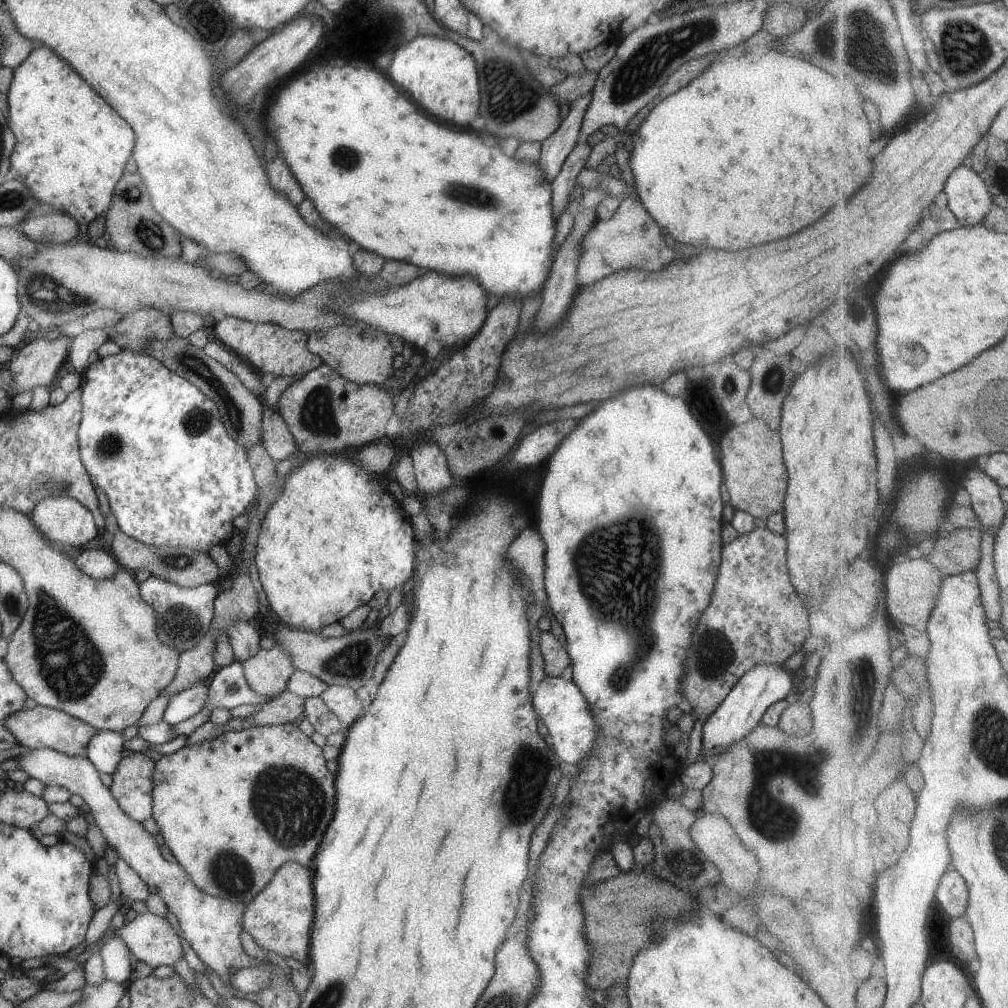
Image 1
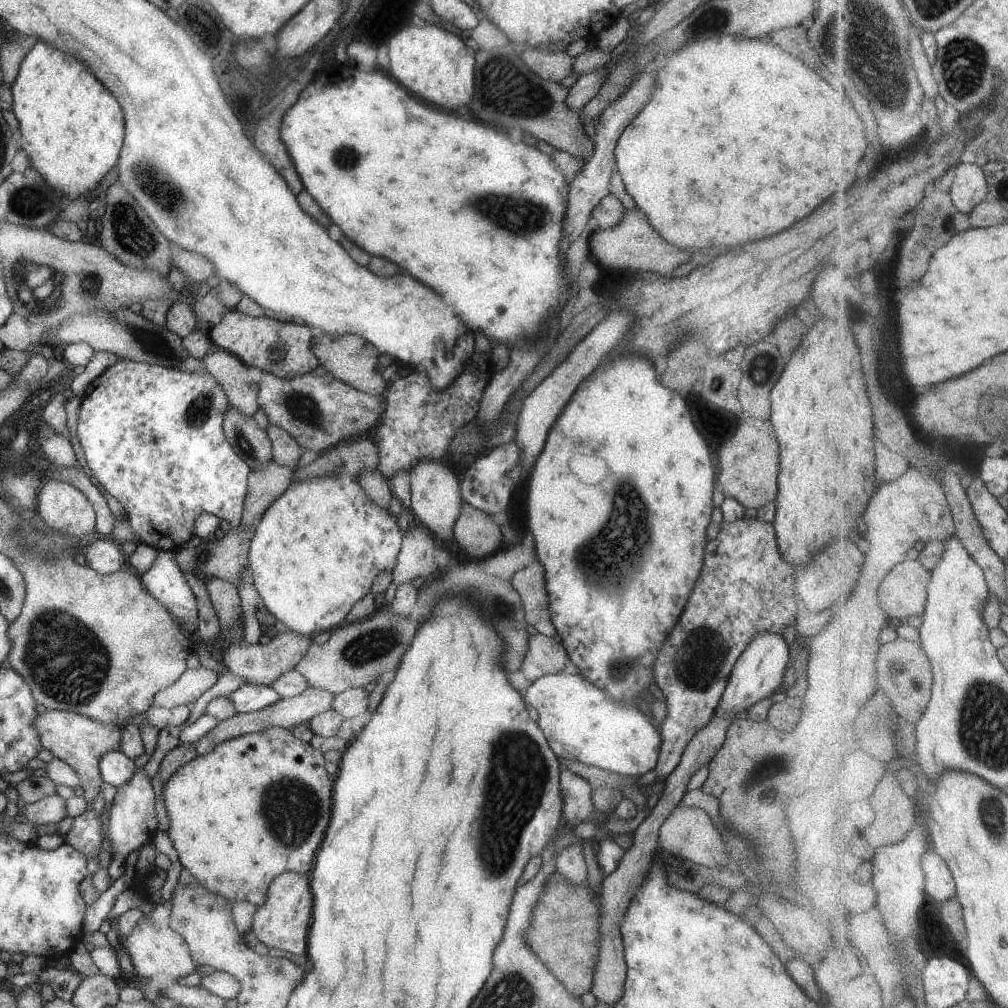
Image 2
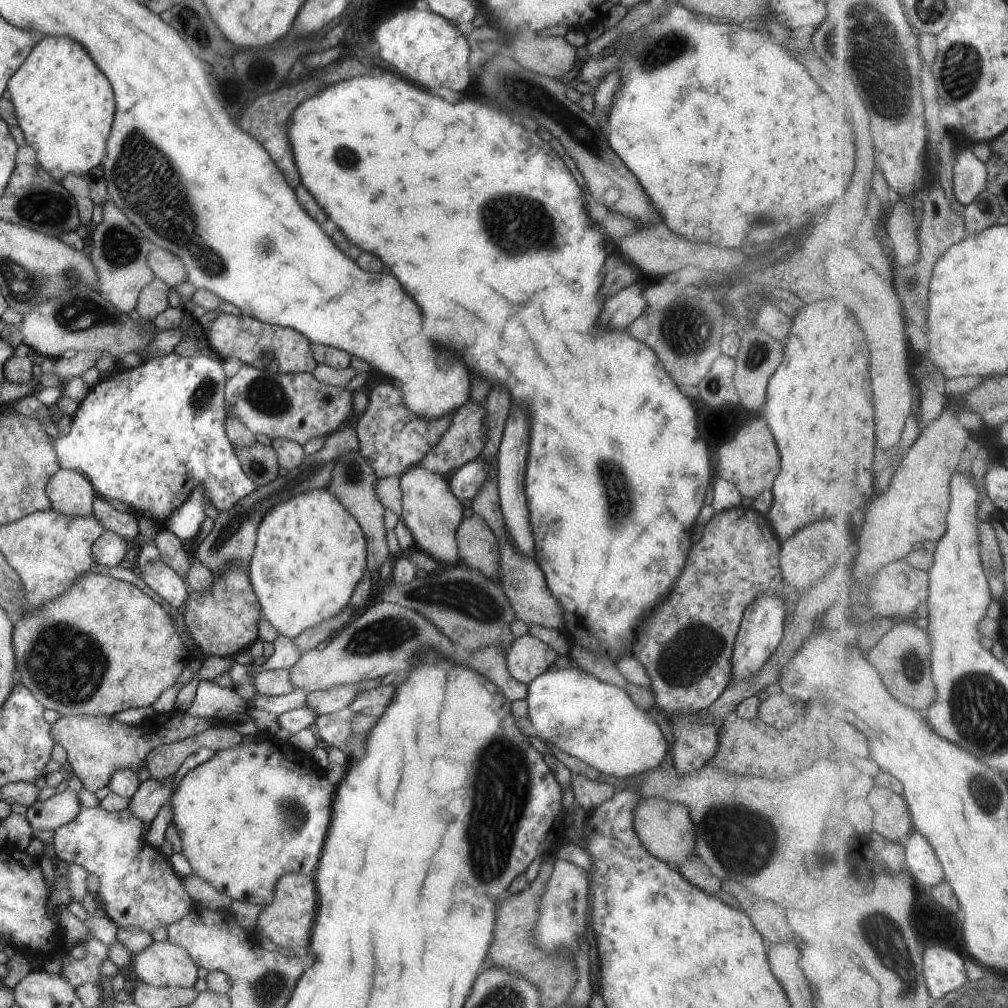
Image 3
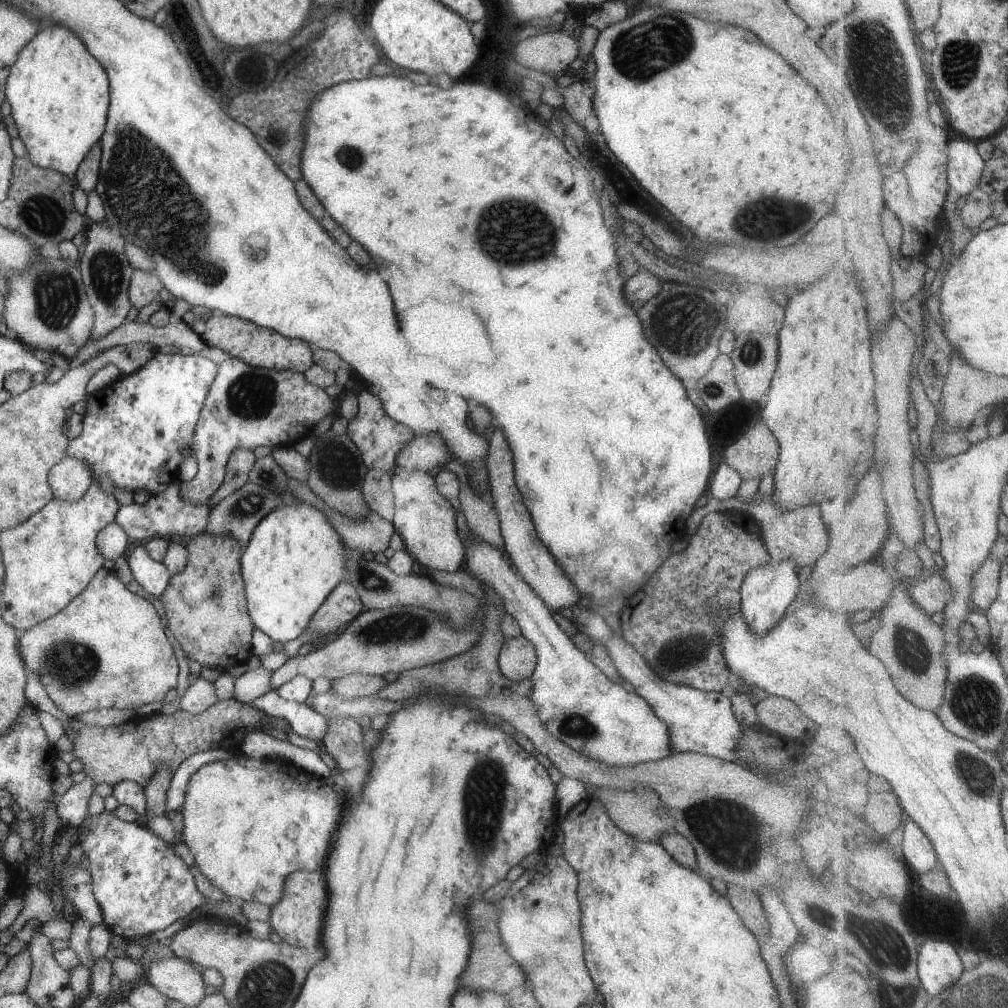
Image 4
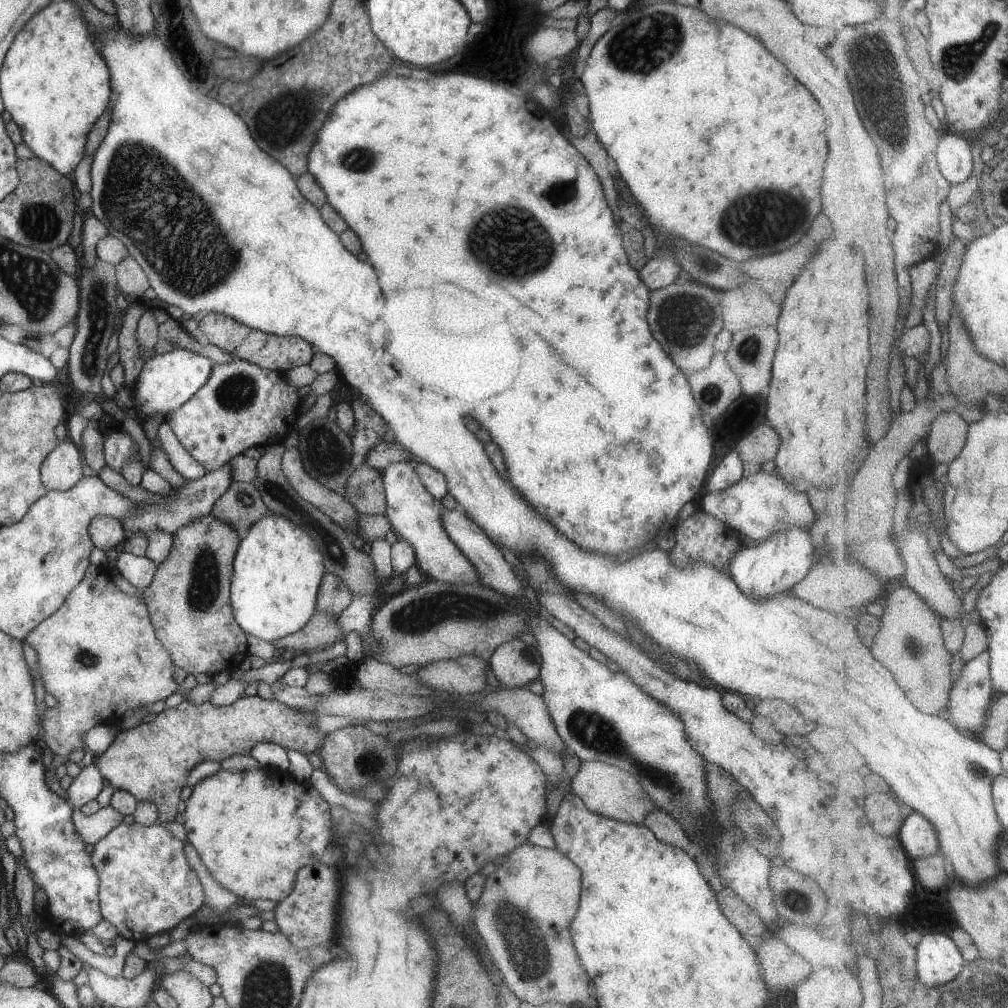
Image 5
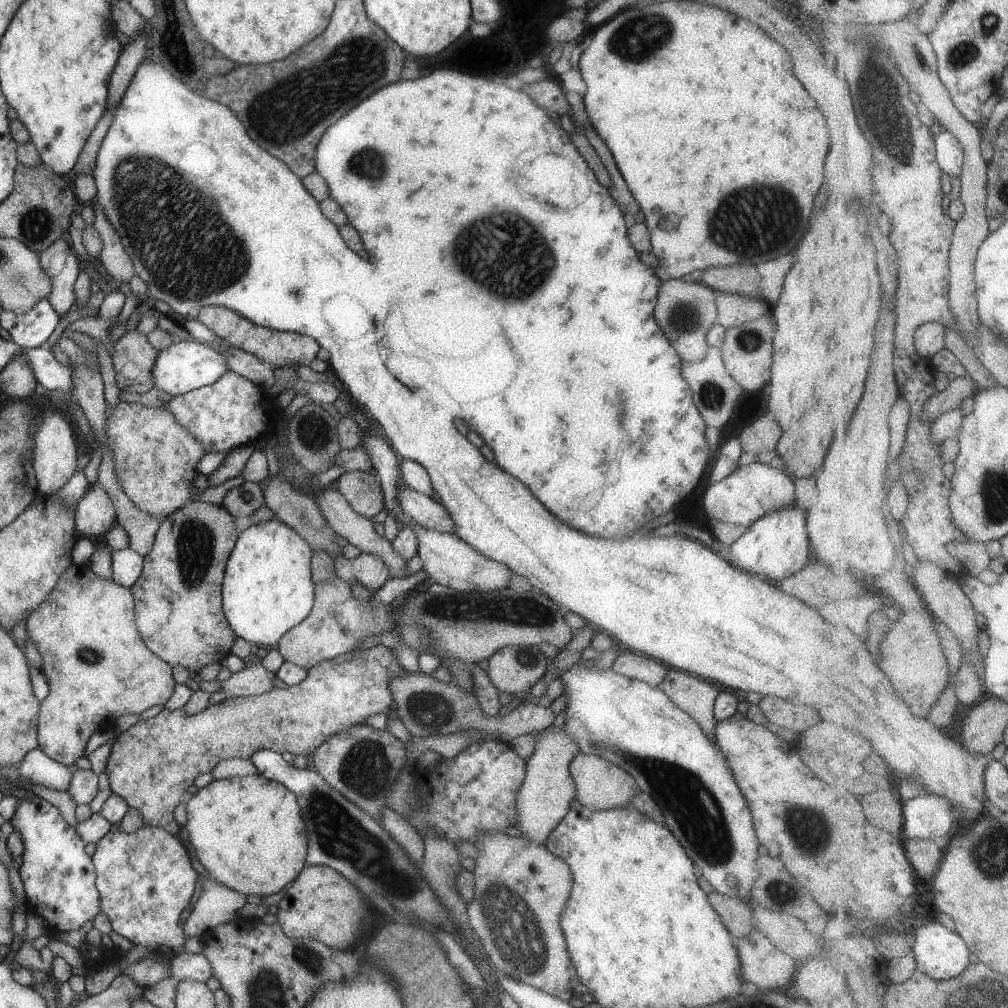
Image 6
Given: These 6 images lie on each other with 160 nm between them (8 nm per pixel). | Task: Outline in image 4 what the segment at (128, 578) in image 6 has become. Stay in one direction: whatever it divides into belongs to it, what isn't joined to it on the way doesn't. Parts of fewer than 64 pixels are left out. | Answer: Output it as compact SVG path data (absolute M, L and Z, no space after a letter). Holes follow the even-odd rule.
M143 545L131 548L125 554L128 566L140 586L155 598L159 598L172 575L165 565L148 557Z

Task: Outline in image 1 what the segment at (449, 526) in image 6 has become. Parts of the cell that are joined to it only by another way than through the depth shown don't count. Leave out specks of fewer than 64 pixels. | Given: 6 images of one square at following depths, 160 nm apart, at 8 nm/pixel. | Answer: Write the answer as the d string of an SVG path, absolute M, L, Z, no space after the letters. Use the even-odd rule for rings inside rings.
M545 676L537 685L531 700L534 710L537 710L536 716L543 722L547 732L548 746L557 760L576 764L590 753L598 733L598 723L594 721L585 697L572 680Z

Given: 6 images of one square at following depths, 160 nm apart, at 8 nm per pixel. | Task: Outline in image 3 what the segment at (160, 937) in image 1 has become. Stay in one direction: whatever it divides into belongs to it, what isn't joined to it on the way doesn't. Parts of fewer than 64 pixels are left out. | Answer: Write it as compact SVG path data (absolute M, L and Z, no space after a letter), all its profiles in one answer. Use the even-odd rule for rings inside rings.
M151 941L149 946L132 955L129 962L141 983L154 987L191 987L197 978L197 966L188 952L169 941Z

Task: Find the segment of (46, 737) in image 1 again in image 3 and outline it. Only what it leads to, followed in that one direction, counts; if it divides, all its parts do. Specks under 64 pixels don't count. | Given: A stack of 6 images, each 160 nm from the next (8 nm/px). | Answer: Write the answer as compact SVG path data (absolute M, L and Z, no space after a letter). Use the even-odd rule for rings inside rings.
M178 710L155 714L139 726L121 724L105 715L65 715L50 724L50 735L54 744L65 750L65 760L71 766L73 775L80 780L82 788L94 793L97 788L106 786L117 769L129 769L136 773L145 768L146 754L152 748L171 744L212 727L207 725L208 720Z

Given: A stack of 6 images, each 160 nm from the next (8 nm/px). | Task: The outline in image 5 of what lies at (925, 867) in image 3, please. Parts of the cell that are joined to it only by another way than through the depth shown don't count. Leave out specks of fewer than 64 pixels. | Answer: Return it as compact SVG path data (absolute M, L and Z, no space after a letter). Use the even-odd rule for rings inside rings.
M917 811L905 819L898 838L911 862L941 854L935 825Z

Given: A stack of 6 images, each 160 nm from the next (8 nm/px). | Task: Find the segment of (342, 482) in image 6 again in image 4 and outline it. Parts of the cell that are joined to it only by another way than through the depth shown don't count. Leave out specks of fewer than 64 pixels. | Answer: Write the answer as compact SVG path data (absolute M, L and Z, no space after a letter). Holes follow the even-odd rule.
M368 469L363 477L361 492L368 508L391 523L394 515L394 504L390 477L390 473Z

